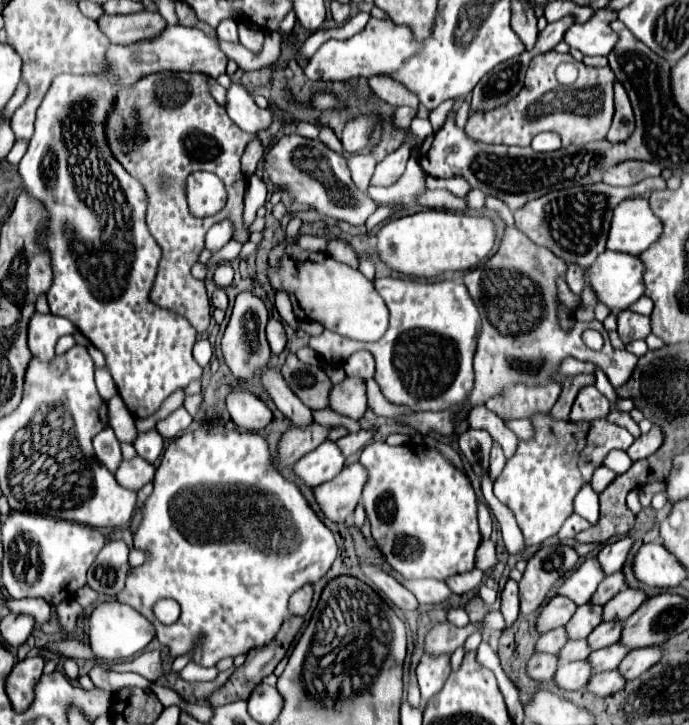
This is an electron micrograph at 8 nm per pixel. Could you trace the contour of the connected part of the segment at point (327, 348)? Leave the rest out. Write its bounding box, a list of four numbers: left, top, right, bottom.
[309,278,479,412]

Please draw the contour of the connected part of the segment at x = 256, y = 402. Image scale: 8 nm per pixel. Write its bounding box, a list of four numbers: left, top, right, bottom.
[227,390,273,432]

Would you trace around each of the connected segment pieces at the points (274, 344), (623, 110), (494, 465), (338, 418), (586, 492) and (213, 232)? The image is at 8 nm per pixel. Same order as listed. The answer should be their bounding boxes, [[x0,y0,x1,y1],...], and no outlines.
[[267,318,287,354],[607,82,635,144],[489,444,505,482],[313,410,347,428],[573,486,599,526],[205,220,235,252]]

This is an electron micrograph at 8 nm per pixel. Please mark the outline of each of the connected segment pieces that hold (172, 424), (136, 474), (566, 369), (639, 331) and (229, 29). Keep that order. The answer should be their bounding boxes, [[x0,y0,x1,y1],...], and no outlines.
[[157,406,193,438],[115,456,155,490],[561,358,597,376],[617,310,651,344],[219,20,237,40]]

